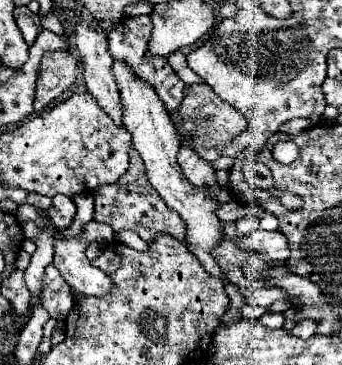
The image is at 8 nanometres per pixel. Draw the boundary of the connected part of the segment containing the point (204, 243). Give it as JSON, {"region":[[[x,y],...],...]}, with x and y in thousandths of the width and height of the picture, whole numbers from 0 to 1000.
{"region":[[[333,170],[327,192],[333,192],[357,285],[363,285],[363,345],[386,373],[386,400],[409,416],[427,449],[427,477],[433,477],[439,504],[480,542],[485,564],[515,575],[544,608],[550,619],[544,658],[550,658],[556,690],[585,712],[585,723],[596,729],[596,740],[608,740],[608,751],[649,762],[649,773],[661,773],[661,756],[643,745],[643,729],[614,701],[614,685],[655,652],[649,608],[632,592],[632,570],[643,564],[643,553],[620,553],[602,521],[573,521],[556,499],[544,499],[538,477],[526,477],[526,449],[515,444],[515,427],[526,411],[526,378],[515,367],[515,351],[503,345],[503,329],[497,329],[497,312],[485,307],[480,279],[468,279],[450,241],[404,219],[363,170]]]}

